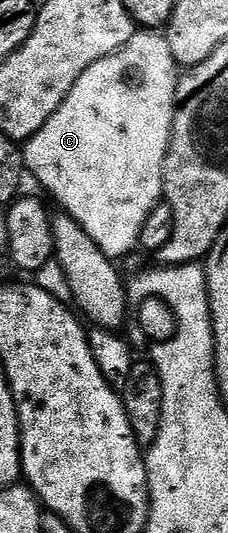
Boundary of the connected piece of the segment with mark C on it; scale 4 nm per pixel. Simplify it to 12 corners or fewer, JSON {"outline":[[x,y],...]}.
{"outline":[[135,31],[21,150],[112,259],[163,200],[180,66]]}

